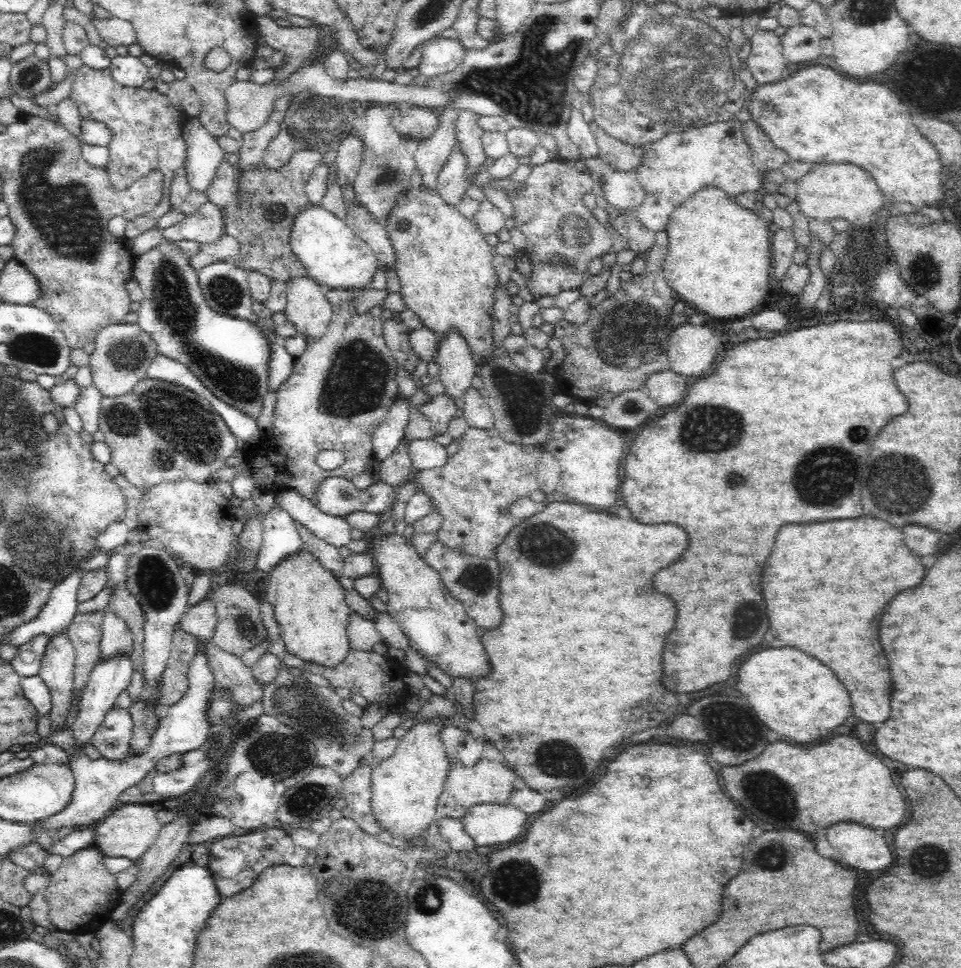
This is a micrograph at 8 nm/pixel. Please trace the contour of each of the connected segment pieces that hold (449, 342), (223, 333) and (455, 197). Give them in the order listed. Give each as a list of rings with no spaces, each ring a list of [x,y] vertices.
[[[456,335],[440,342],[435,362],[444,392],[461,405],[471,388],[472,378],[478,374],[479,365],[469,354],[464,341]]]
[[[162,237],[160,244],[140,254],[139,264],[134,268],[133,277],[144,293],[137,324],[151,337],[157,351],[187,366],[221,400],[257,418],[263,398],[269,392],[270,368],[272,368],[270,364],[272,364],[273,346],[264,330],[250,320],[219,314],[208,305],[199,286],[198,271],[191,264],[191,257],[174,239]]]
[[[457,145],[454,146],[448,162],[442,166],[438,176],[438,188],[435,193],[444,204],[457,207],[464,196],[466,186],[463,184],[466,159],[461,155]]]

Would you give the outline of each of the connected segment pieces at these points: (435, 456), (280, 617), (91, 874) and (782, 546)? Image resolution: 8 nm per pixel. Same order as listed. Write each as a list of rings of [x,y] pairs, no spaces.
[[[432,437],[421,438],[409,443],[409,457],[414,470],[444,466],[449,457],[444,447]]]
[[[311,552],[290,558],[272,570],[265,591],[263,599],[272,604],[279,638],[284,641],[285,651],[292,658],[298,658],[305,664],[315,664],[321,668],[336,668],[346,660],[351,650],[347,631],[351,611],[345,601],[345,592],[330,572],[312,557]]]
[[[96,846],[79,850],[69,857],[63,859],[60,868],[52,873],[48,886],[42,890],[45,899],[49,904],[49,915],[52,919],[53,927],[60,931],[93,932],[100,925],[110,920],[110,914],[118,906],[122,890],[117,884],[117,876],[113,875],[104,865],[103,852]]]
[[[862,516],[856,520],[822,522],[812,526],[788,526],[778,534],[774,552],[768,558],[762,576],[770,632],[786,646],[804,650],[832,668],[840,682],[848,686],[858,718],[870,724],[886,722],[890,718],[892,680],[880,644],[882,614],[898,592],[908,586],[918,586],[924,574],[926,568],[920,564],[920,558],[914,558],[914,554],[904,546],[902,532],[886,522]]]

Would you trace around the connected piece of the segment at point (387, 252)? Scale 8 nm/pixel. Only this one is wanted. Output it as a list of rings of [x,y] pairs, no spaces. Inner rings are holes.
[[[355,203],[347,207],[344,223],[373,250],[378,269],[384,274],[392,274],[398,265],[398,256],[388,238],[384,225],[376,222]]]

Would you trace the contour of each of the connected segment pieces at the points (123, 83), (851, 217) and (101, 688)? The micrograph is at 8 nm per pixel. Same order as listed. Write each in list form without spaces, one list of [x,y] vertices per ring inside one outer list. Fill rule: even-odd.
[[[118,55],[110,60],[108,73],[118,86],[122,88],[136,88],[151,79],[149,68],[145,66],[139,57],[132,55]]]
[[[852,164],[814,165],[813,169],[796,183],[795,201],[808,221],[844,220],[856,228],[868,228],[870,224],[878,222],[876,218],[883,215],[886,201],[875,180],[865,170]]]
[[[118,649],[109,655],[101,655],[94,663],[87,685],[83,688],[79,714],[72,726],[74,735],[79,742],[86,744],[90,736],[94,734],[94,729],[102,722],[104,713],[114,705],[117,695],[124,689],[128,689],[131,681],[131,674],[134,666],[132,665],[132,652],[128,649]]]

